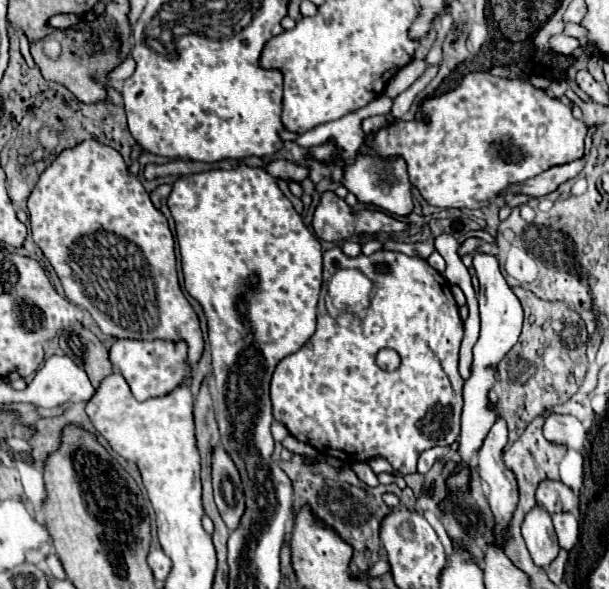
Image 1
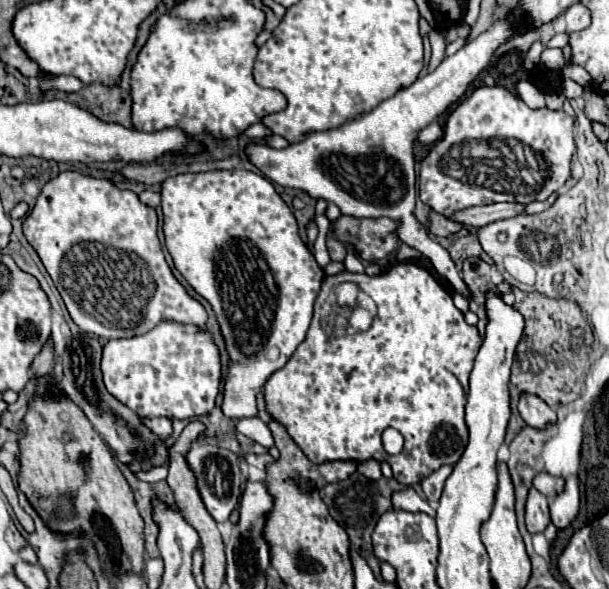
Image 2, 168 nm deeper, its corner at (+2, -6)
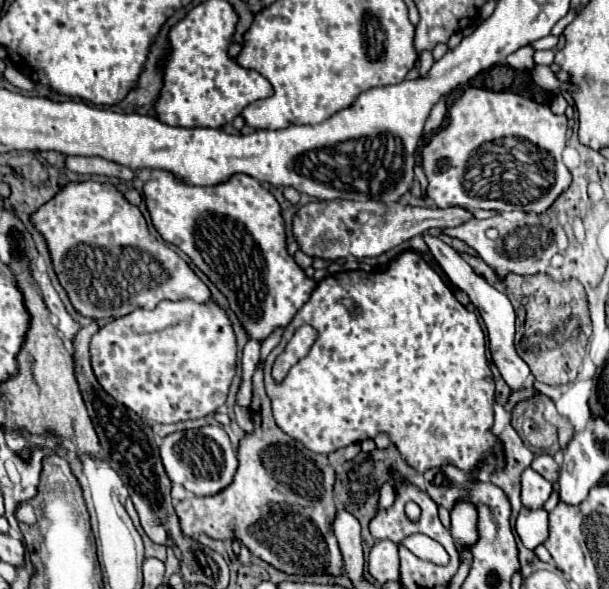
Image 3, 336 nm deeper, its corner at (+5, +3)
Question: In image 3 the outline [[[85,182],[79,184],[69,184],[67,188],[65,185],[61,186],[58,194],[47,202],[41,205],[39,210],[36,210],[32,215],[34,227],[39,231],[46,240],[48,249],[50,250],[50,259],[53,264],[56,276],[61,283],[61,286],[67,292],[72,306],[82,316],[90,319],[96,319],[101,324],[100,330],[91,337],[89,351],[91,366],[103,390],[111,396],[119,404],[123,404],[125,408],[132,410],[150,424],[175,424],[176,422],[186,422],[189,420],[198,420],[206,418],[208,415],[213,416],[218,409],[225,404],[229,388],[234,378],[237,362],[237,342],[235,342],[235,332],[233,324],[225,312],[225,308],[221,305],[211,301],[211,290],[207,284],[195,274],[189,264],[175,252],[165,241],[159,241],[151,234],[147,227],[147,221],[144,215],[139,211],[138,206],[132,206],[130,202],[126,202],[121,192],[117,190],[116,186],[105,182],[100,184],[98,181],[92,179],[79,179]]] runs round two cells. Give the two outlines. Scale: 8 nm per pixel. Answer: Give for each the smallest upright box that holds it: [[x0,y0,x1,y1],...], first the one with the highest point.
[[32,178,211,323],[91,298,237,424]]

